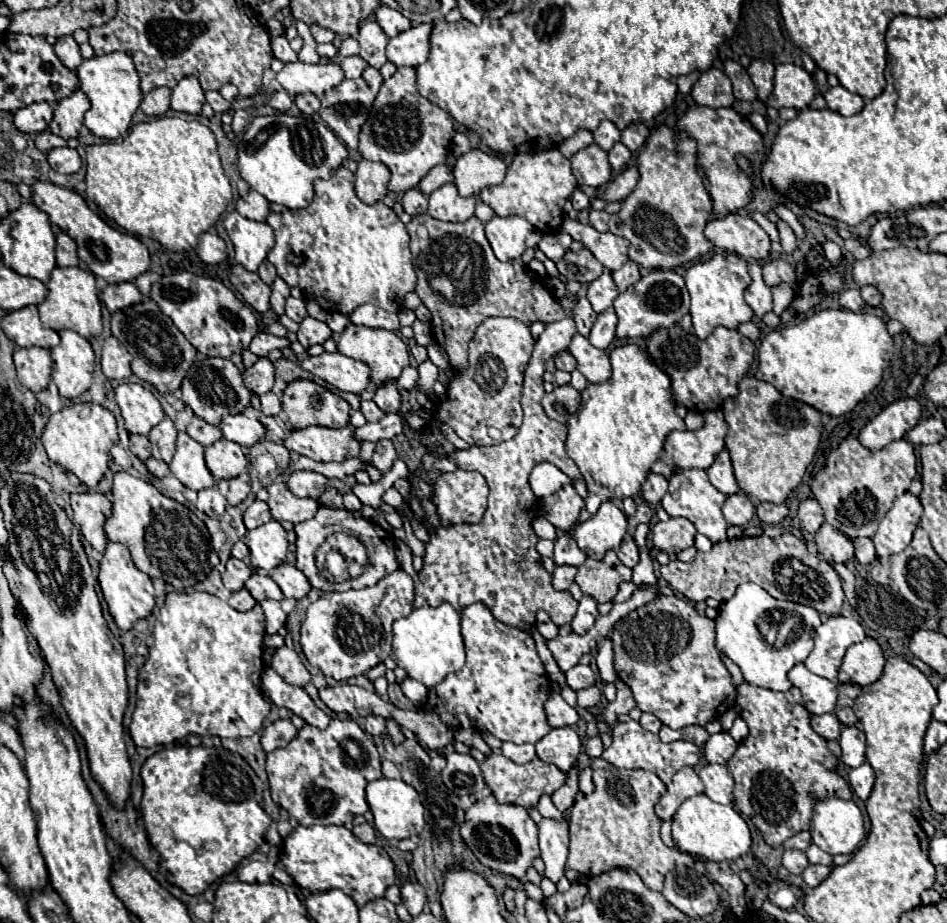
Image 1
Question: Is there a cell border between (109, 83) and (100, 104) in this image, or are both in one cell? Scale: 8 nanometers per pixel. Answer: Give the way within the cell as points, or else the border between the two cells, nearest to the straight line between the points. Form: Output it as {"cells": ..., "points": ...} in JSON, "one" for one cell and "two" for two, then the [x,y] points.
{"cells":"one","points":[[112,95]]}

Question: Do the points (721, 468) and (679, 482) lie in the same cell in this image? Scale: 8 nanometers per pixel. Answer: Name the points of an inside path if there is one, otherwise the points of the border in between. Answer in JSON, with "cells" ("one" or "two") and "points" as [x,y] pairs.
{"cells":"two","points":[[707,471],[707,476],[709,477],[711,484],[714,484],[715,488],[719,489],[719,492],[723,492],[723,494],[728,495]]}

